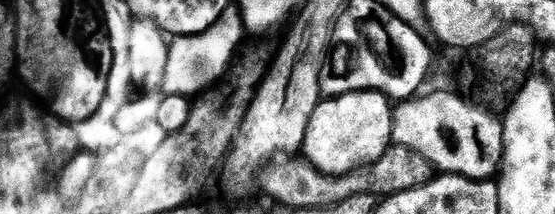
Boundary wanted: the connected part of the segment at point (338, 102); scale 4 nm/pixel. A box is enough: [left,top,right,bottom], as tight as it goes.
[303,91,393,174]

